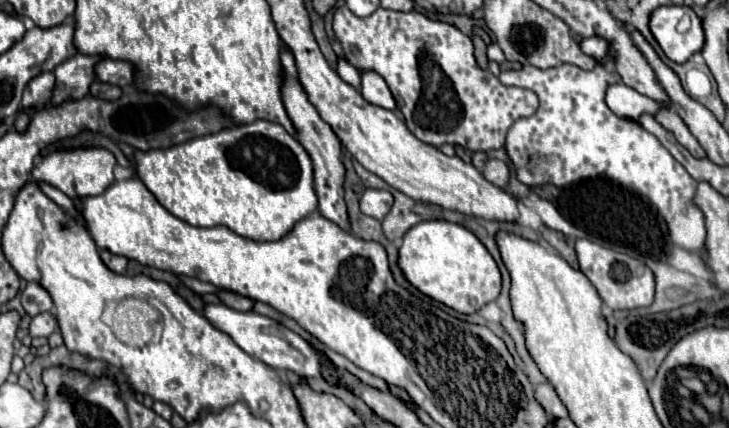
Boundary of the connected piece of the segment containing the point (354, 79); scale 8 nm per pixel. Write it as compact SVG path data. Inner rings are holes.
M338 58L338 64L336 64L336 72L340 74L340 78L348 84L352 84L354 88L360 88L360 72L344 58Z

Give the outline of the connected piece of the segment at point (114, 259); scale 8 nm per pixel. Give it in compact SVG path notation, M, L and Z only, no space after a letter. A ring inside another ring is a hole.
M102 250L102 252L100 252L100 258L102 258L102 262L104 262L112 272L116 272L116 274L124 274L124 272L126 272L128 260L126 260L124 256L116 256L116 254L108 252L108 250Z

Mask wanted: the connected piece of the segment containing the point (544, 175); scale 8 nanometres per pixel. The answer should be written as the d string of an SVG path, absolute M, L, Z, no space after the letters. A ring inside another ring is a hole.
M613 63L597 64L590 72L574 64L562 64L548 70L524 66L518 72L500 72L500 82L504 86L534 90L540 98L536 114L516 120L508 130L506 152L514 162L518 180L528 186L546 182L566 186L590 178L590 172L616 180L624 188L640 192L658 208L674 244L702 256L706 228L702 212L692 204L696 180L672 158L654 134L646 132L634 120L616 116L606 106L606 89L619 80Z

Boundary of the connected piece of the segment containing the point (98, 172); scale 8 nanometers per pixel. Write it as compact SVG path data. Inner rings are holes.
M70 148L70 150L54 150L46 154L34 168L36 180L46 180L48 184L60 188L70 198L80 196L96 196L102 194L112 182L114 182L114 170L116 158L106 148Z

